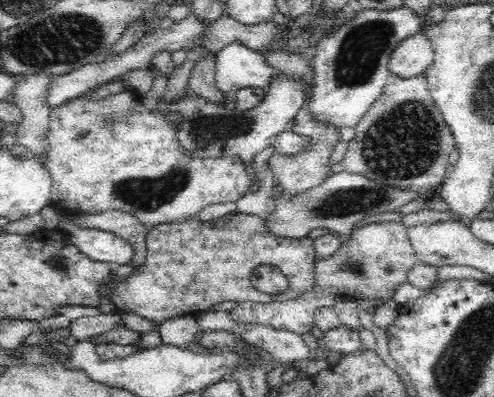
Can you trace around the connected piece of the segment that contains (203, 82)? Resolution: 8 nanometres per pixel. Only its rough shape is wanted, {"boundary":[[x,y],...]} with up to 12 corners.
{"boundary":[[214,54],[194,65],[188,85],[197,97],[224,104],[225,93],[214,80]]}

